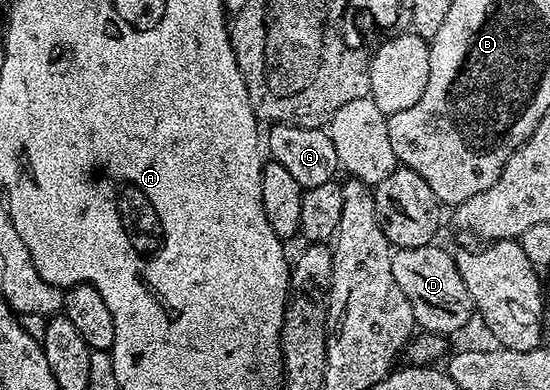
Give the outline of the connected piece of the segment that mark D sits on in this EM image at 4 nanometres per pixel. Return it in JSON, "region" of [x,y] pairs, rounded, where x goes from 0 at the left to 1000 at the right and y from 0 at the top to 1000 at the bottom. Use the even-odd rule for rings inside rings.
{"region":[[[787,621],[758,636],[718,638],[713,690],[716,723],[724,723],[731,754],[738,754],[758,833],[773,851],[816,856],[849,836],[851,818],[862,810],[862,782],[847,723],[840,723],[840,703],[833,703],[827,654],[796,628]]]}

